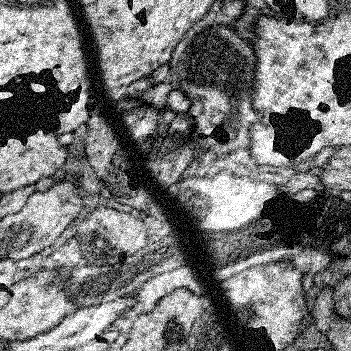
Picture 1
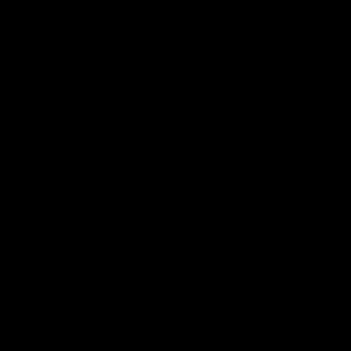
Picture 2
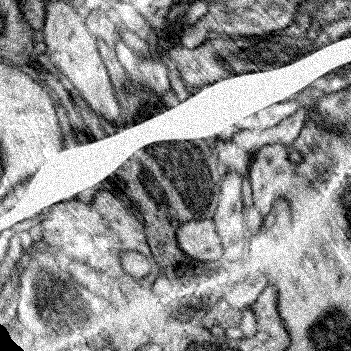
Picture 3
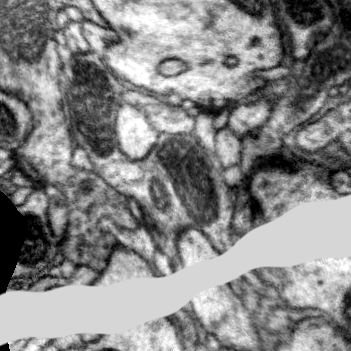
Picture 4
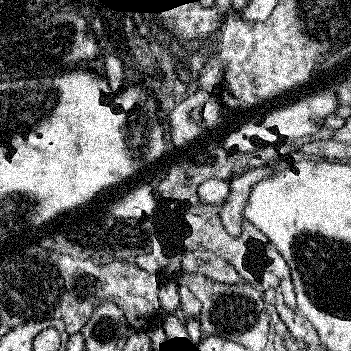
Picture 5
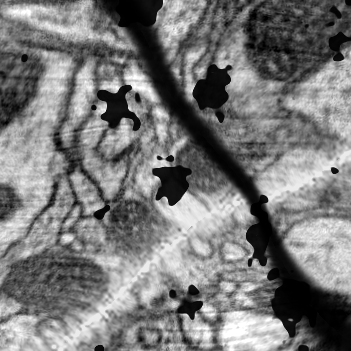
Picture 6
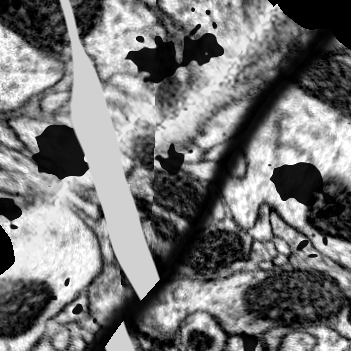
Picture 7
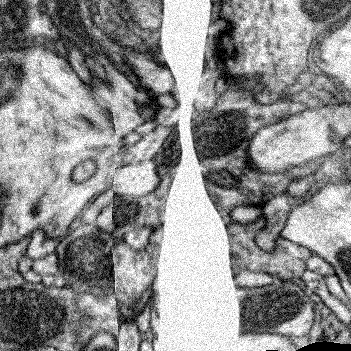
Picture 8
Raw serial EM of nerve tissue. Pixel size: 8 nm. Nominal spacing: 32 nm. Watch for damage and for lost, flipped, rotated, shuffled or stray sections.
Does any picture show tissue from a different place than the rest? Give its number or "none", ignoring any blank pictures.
1

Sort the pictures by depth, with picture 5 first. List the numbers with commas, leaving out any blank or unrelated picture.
5, 8, 4, 7, 3, 6

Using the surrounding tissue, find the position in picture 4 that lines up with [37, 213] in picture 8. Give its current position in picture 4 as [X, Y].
[126, 35]

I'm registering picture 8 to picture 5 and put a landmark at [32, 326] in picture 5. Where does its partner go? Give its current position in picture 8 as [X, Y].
[24, 350]

